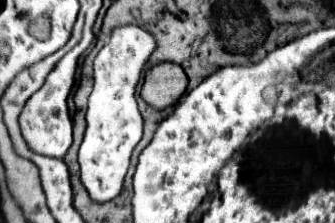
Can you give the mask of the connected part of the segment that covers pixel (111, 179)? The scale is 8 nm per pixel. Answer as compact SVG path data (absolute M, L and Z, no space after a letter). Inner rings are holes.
M119 25L111 31L109 41L93 61L95 87L89 95L87 131L79 149L79 165L81 183L95 203L107 203L121 193L131 151L143 135L143 119L135 101L135 85L139 83L141 71L155 49L157 41L149 31L137 25Z

